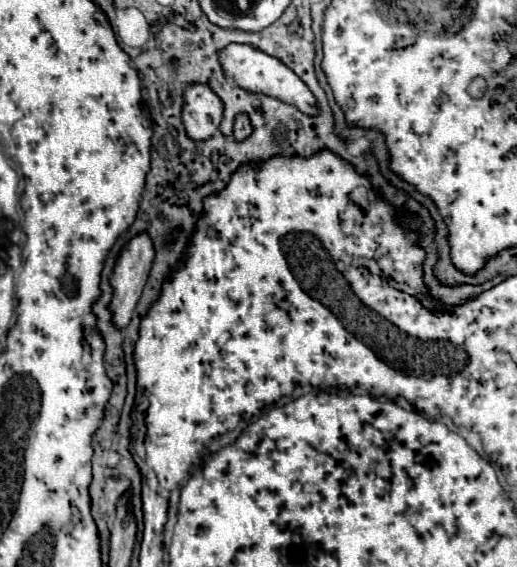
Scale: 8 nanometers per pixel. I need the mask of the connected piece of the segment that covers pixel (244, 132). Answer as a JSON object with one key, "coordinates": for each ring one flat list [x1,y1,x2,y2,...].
{"coordinates":[[245,113,237,115,235,117,235,125,233,125,233,137,237,141,241,141,241,139,247,139,251,133,253,133,253,127,249,123,249,115,245,115]]}

